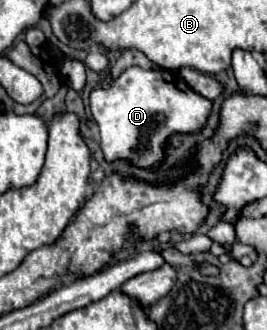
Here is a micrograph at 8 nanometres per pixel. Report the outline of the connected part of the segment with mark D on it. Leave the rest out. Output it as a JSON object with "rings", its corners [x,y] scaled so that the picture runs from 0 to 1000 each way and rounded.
{"rings":[[[476,206],[416,267],[348,267],[341,339],[378,400],[386,467],[408,491],[438,479],[491,485],[513,503],[596,503],[610,448],[640,400],[738,400],[775,370],[790,303],[723,279],[663,224],[633,212]]]}

